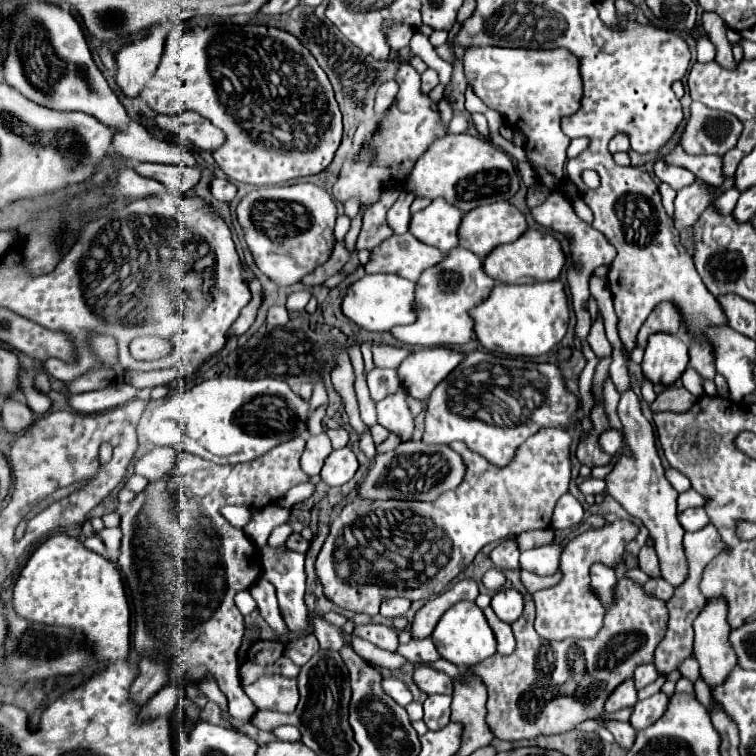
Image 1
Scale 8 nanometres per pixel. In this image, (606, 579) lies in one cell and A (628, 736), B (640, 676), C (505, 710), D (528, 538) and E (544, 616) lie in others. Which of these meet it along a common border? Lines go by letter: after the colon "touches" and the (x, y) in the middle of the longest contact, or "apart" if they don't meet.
A: apart
B: apart
C: touches (614, 596)
D: apart
E: touches (590, 582)

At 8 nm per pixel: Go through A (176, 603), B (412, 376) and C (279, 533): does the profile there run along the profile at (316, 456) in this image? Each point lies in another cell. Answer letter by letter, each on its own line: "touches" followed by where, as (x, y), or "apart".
A: touches (300, 458)
B: apart
C: apart

